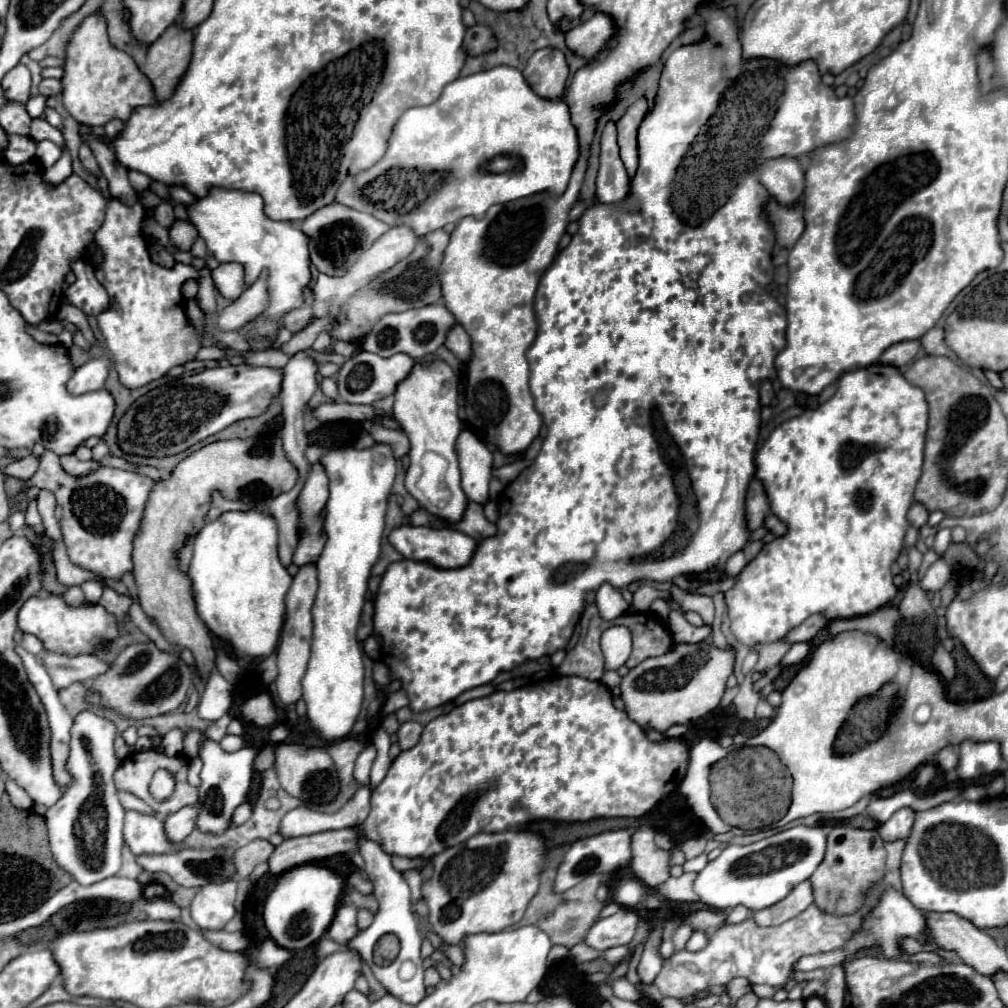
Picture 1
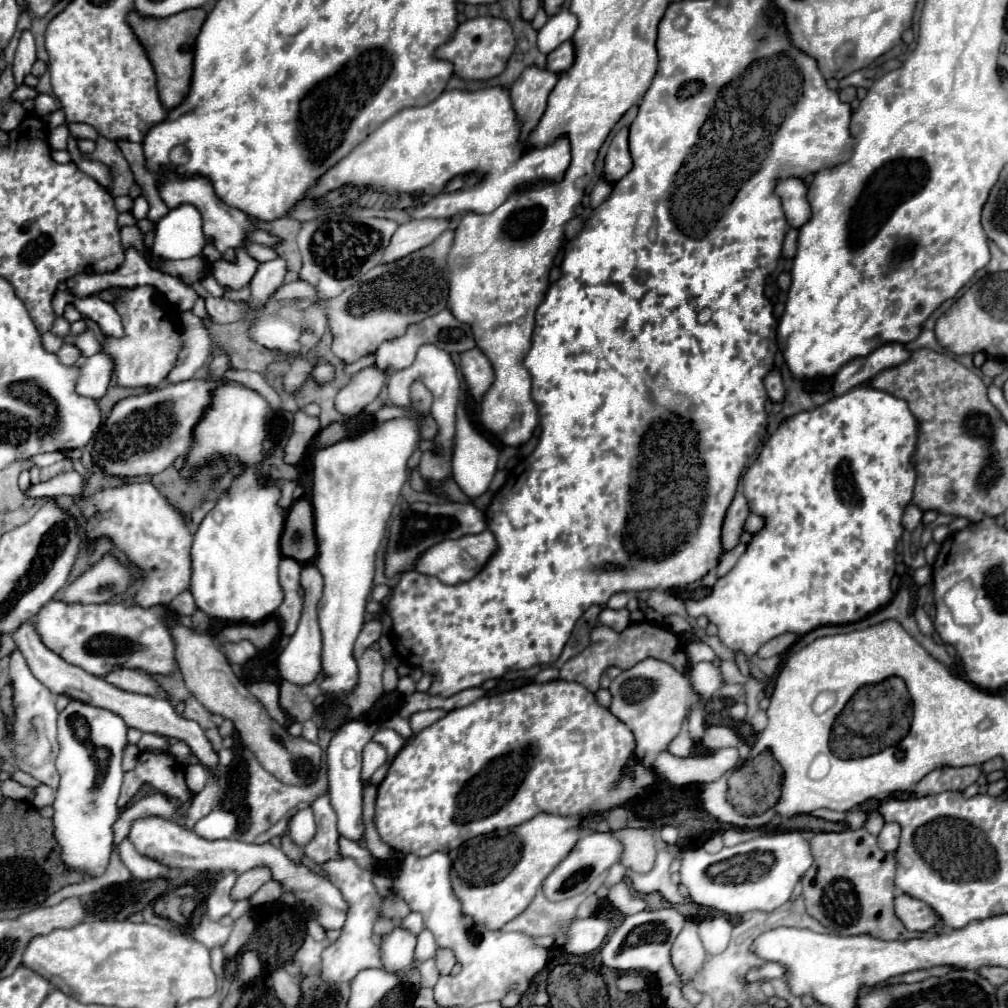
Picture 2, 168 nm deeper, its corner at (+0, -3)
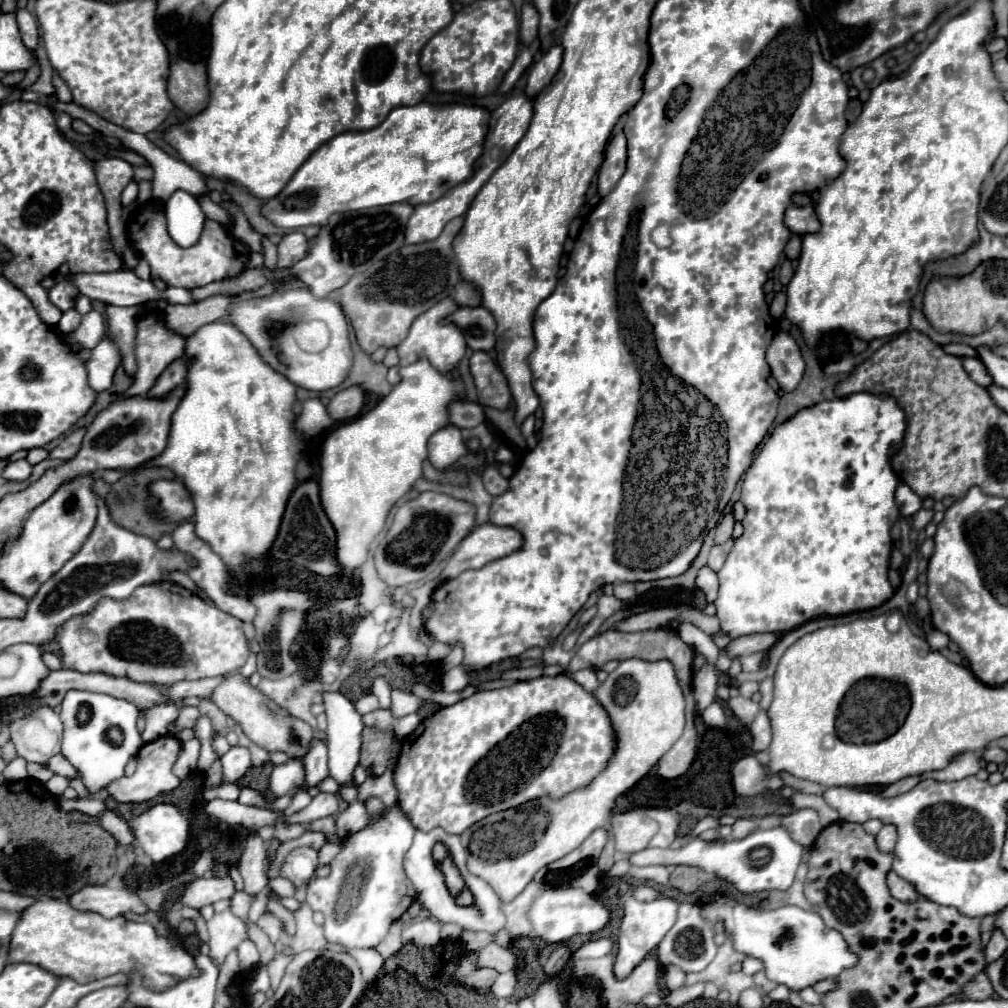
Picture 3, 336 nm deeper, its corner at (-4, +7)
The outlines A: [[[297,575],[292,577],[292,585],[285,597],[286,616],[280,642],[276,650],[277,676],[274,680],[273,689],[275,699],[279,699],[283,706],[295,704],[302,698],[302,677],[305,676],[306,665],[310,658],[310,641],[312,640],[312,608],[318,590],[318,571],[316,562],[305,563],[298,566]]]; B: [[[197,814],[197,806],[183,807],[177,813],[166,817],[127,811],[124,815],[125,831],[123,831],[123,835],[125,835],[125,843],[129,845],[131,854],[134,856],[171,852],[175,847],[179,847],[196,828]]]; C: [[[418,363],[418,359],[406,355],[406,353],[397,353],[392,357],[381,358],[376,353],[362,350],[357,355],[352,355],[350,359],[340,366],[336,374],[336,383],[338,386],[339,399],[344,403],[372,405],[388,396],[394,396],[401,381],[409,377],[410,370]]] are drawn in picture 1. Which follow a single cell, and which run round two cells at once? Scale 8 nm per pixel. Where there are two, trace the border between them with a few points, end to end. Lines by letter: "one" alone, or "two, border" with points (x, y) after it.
A: one
B: two, border (164, 817), (164, 834), (175, 846)
C: one

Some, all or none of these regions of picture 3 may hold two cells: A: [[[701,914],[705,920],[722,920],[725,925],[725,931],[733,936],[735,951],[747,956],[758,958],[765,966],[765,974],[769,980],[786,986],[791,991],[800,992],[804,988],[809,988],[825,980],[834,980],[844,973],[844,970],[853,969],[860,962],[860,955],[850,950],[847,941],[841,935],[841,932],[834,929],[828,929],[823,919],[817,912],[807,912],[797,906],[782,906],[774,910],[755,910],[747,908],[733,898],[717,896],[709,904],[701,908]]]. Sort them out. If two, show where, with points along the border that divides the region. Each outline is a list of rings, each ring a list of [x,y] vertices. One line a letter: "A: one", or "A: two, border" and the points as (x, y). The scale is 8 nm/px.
A: one

